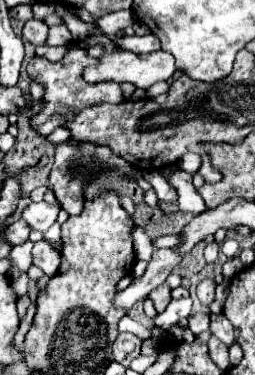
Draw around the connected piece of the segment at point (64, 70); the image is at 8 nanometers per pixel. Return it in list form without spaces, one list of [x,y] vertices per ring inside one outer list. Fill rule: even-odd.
[[[74,46],[60,62],[48,62],[46,58],[40,58],[40,56],[34,56],[26,70],[28,74],[32,76],[32,80],[44,84],[46,88],[46,94],[44,94],[44,100],[50,102],[38,116],[30,118],[30,126],[32,130],[36,130],[36,134],[40,136],[48,136],[54,128],[58,128],[60,124],[64,124],[66,120],[72,120],[76,112],[84,110],[84,108],[90,108],[94,104],[102,104],[102,102],[122,102],[124,96],[122,96],[122,90],[118,84],[114,82],[100,82],[100,84],[88,84],[84,78],[82,78],[82,70],[86,66],[92,66],[96,64],[96,58],[90,58],[88,52],[80,46]],[[58,108],[58,112],[56,112]]]

